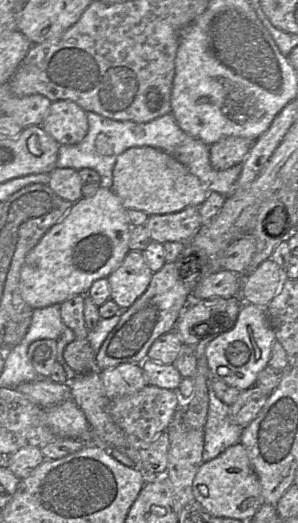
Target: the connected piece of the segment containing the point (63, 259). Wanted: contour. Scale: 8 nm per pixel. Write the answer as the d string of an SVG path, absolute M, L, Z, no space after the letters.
M100 187L93 196L82 197L26 255L20 270L22 299L38 309L88 294L92 283L107 278L130 251L130 230L126 209L111 189Z

